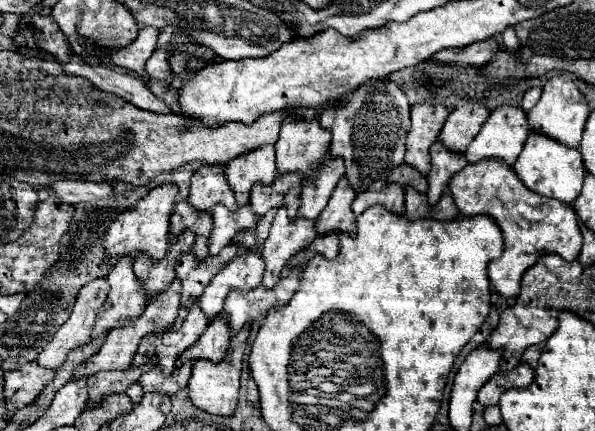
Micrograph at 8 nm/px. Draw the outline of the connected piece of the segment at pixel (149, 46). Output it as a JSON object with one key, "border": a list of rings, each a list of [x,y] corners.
{"border":[[[142,28],[138,32],[138,38],[128,46],[124,48],[98,48],[96,46],[94,52],[98,52],[98,58],[104,64],[116,64],[136,74],[146,74],[144,64],[156,50],[156,40],[158,40],[156,28]]]}

